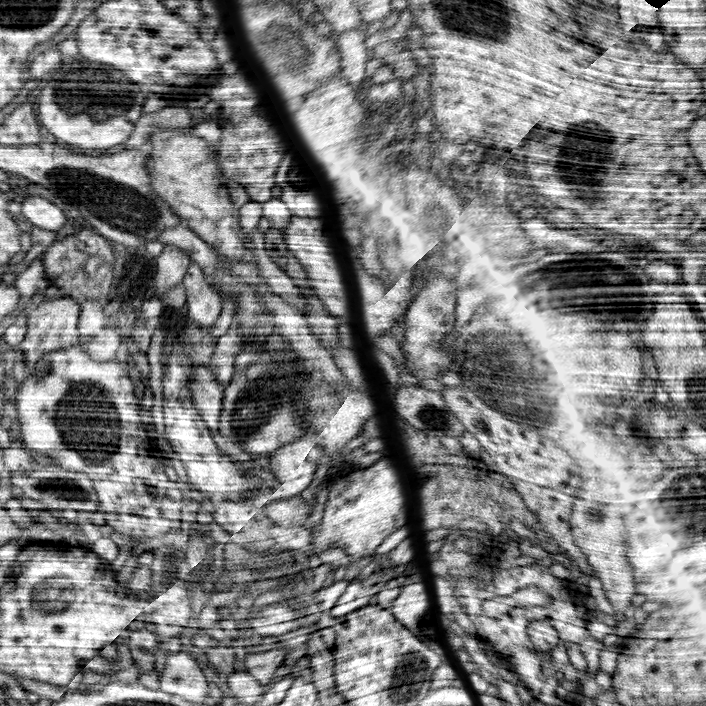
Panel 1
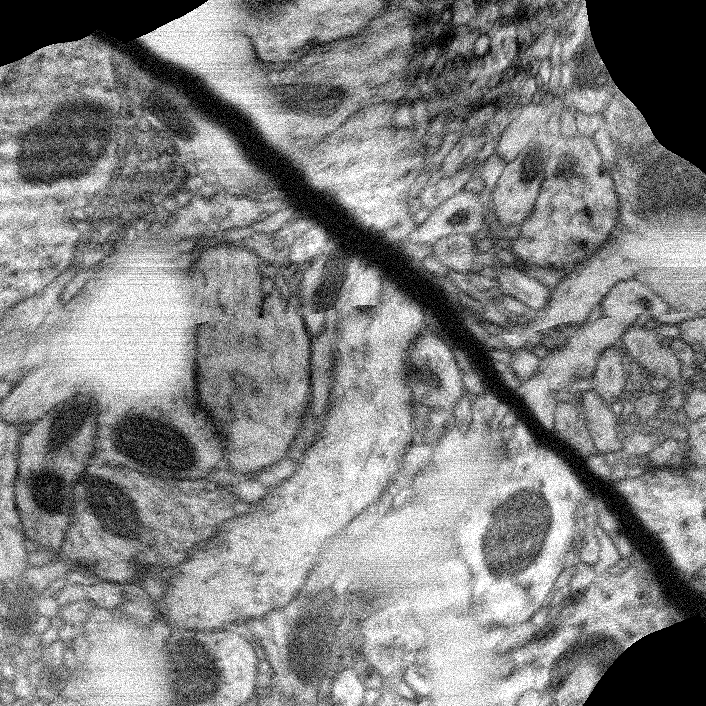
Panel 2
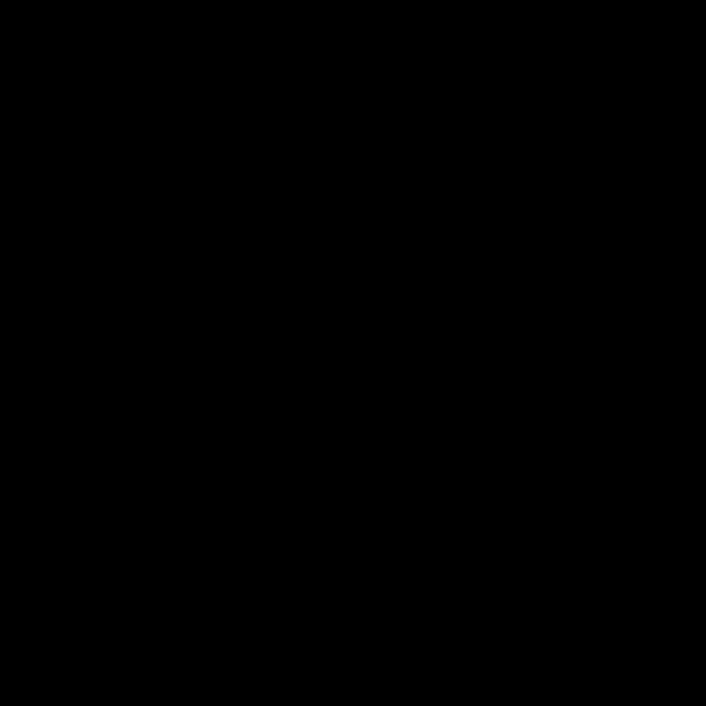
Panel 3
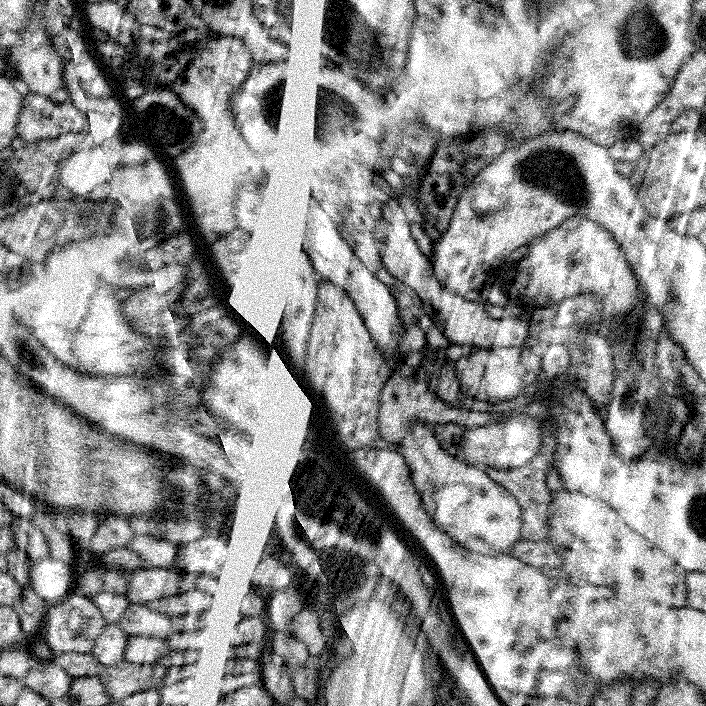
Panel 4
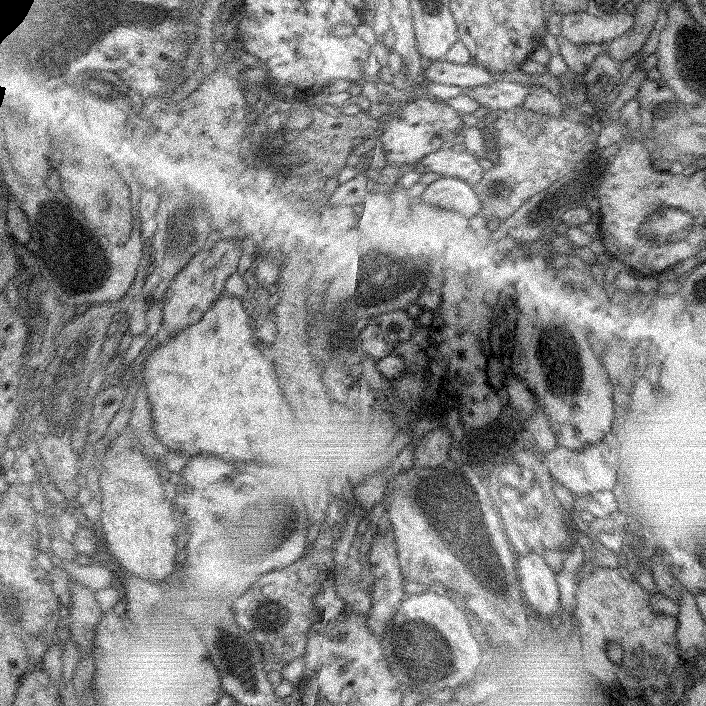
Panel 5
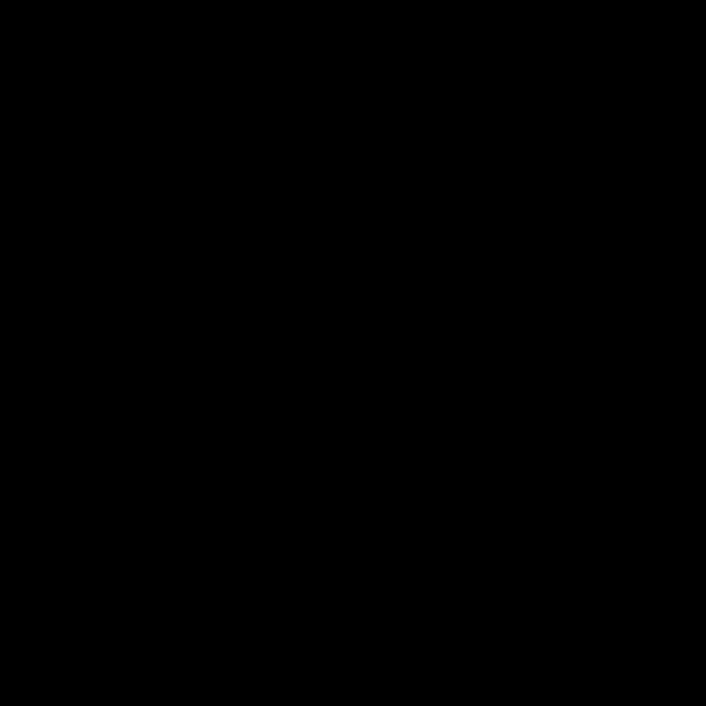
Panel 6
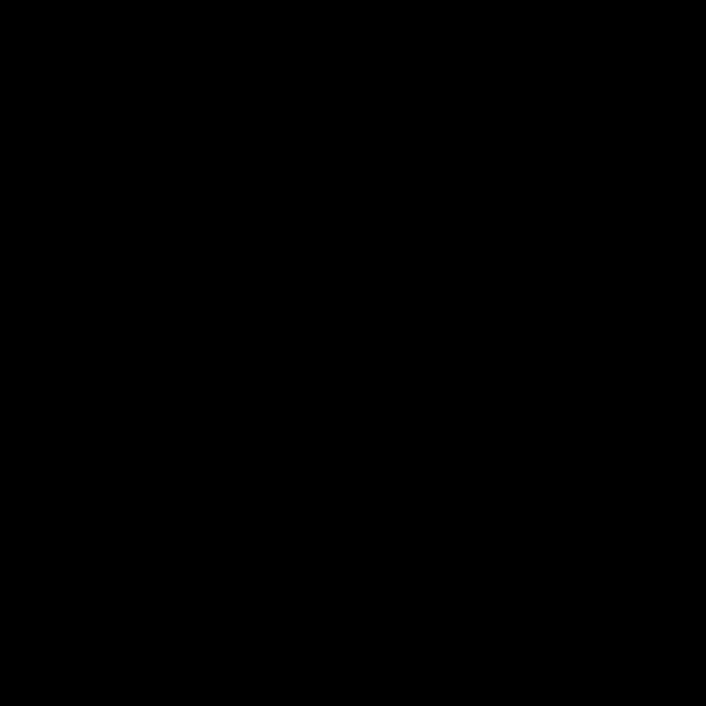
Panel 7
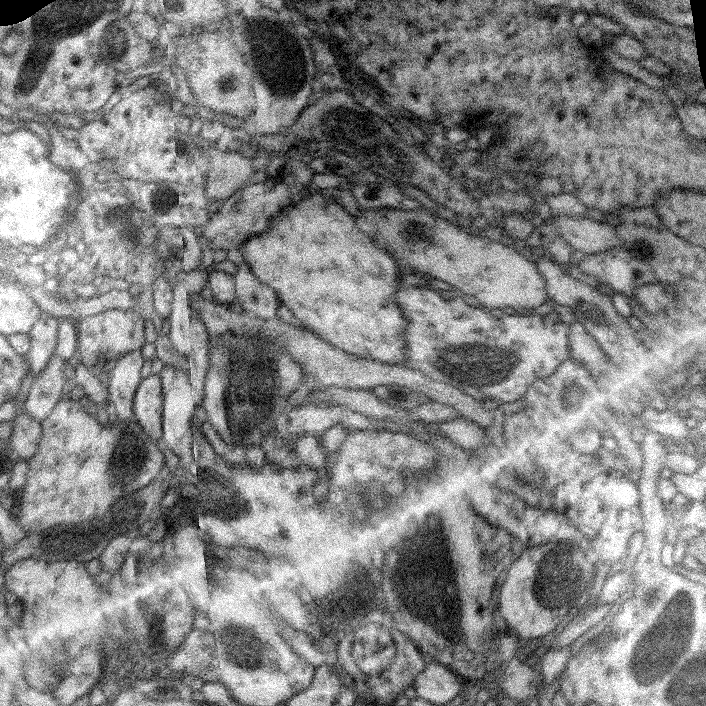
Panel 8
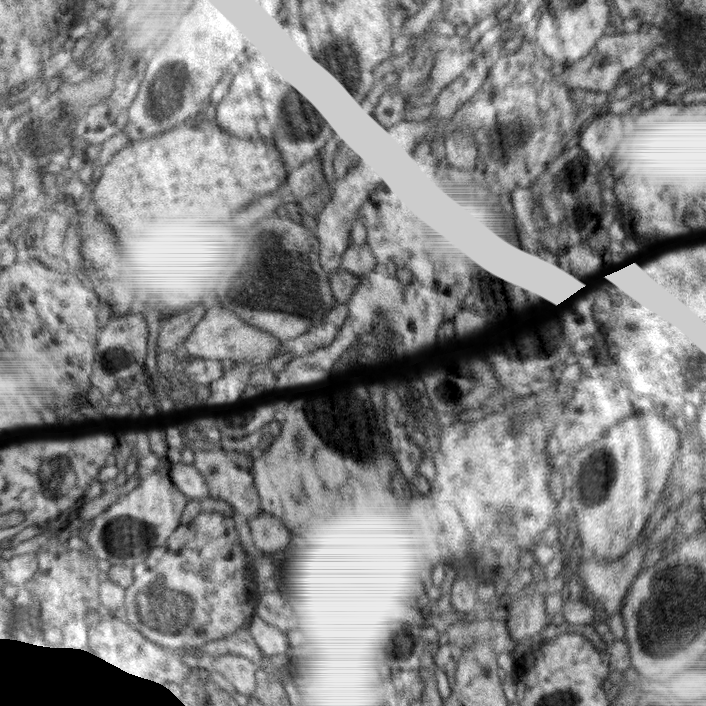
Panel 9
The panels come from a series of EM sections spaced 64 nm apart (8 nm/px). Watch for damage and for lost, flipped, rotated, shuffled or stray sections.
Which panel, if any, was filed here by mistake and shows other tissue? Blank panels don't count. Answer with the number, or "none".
4

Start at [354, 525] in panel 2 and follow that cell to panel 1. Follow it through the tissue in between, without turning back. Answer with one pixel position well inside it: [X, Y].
[204, 307]

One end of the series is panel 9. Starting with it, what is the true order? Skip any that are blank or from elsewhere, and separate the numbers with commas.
9, 8, 5, 1, 2

